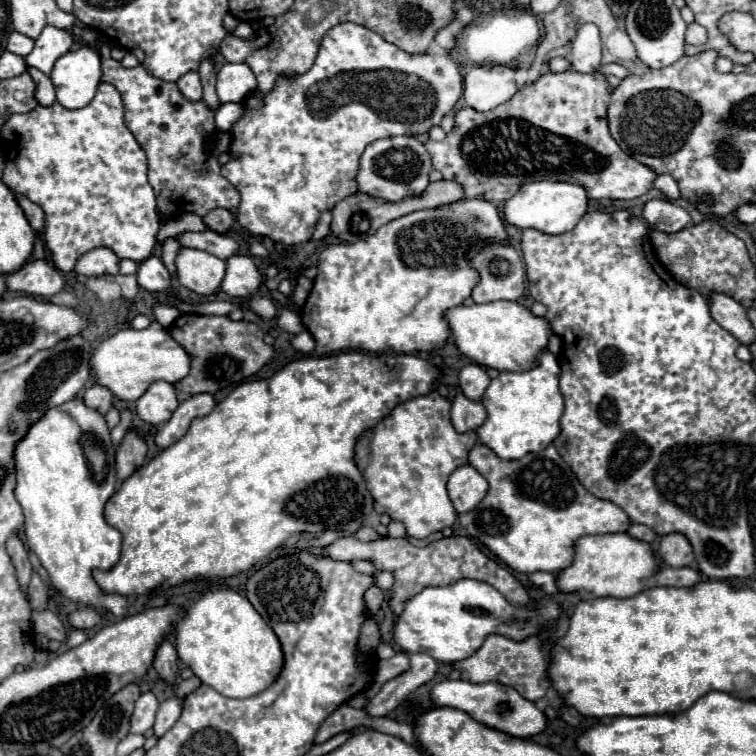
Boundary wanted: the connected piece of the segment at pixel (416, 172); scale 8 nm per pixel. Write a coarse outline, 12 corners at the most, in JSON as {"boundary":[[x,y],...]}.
{"boundary":[[416,137],[368,145],[358,187],[386,201],[426,189],[432,163]]}

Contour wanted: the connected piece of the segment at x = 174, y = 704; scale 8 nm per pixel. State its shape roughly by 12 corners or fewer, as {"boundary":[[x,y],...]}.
{"boundary":[[182,699],[162,701],[154,735],[162,737],[178,721]]}

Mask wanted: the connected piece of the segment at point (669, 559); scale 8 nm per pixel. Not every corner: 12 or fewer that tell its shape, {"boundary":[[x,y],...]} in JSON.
{"boundary":[[682,533],[660,541],[658,557],[670,567],[692,567],[694,553]]}

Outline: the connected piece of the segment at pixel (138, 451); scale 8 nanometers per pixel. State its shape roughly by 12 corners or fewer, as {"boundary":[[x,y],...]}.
{"boundary":[[132,427],[116,451],[116,475],[124,481],[144,465],[146,439]]}

